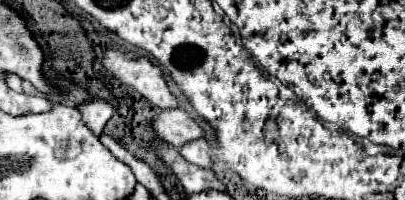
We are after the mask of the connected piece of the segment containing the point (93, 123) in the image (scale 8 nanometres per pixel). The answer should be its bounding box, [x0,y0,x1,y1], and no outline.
[77,101,113,134]

